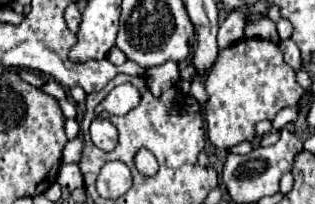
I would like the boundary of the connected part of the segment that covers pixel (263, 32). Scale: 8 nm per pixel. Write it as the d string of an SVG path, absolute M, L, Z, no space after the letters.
M262 18L258 22L246 24L244 28L244 36L246 38L264 38L264 40L276 40L276 44L280 42L278 32L276 32L276 24L270 18Z

